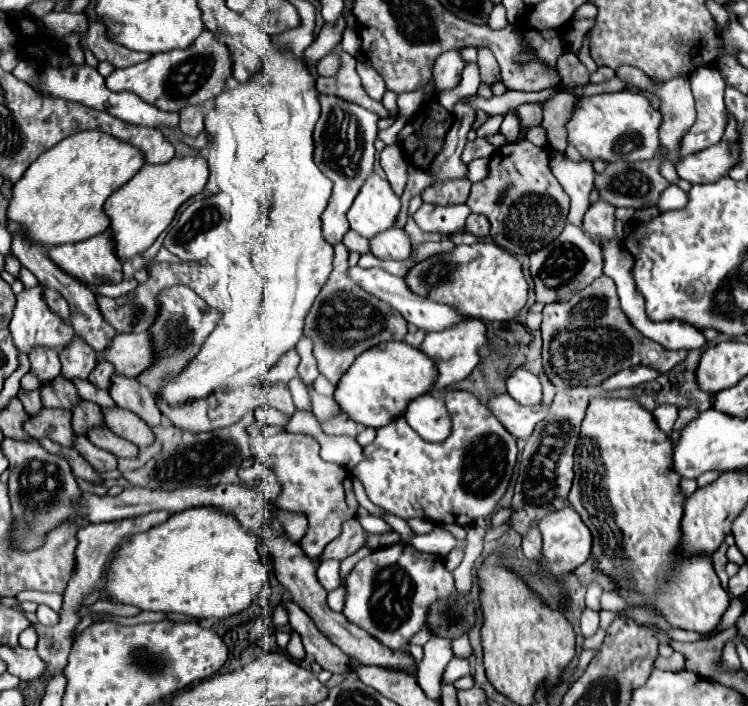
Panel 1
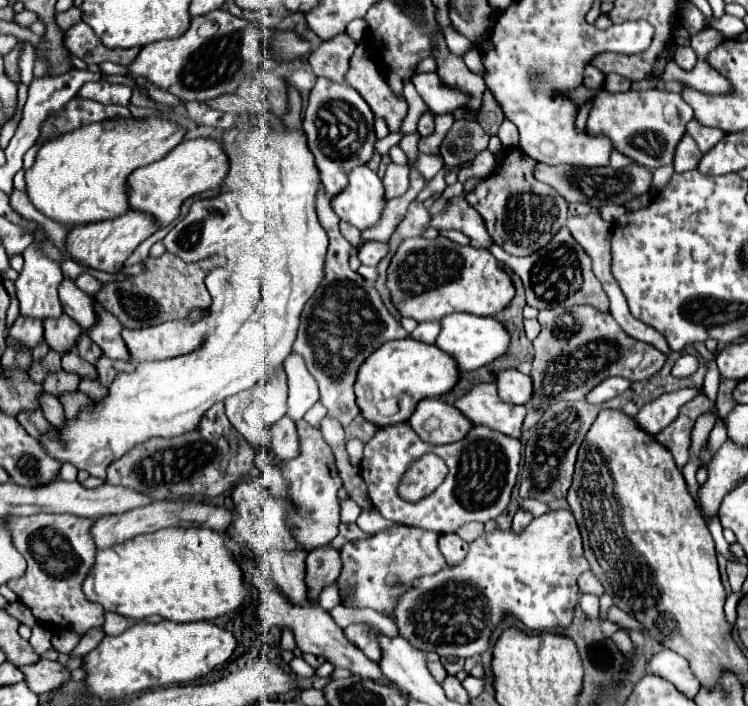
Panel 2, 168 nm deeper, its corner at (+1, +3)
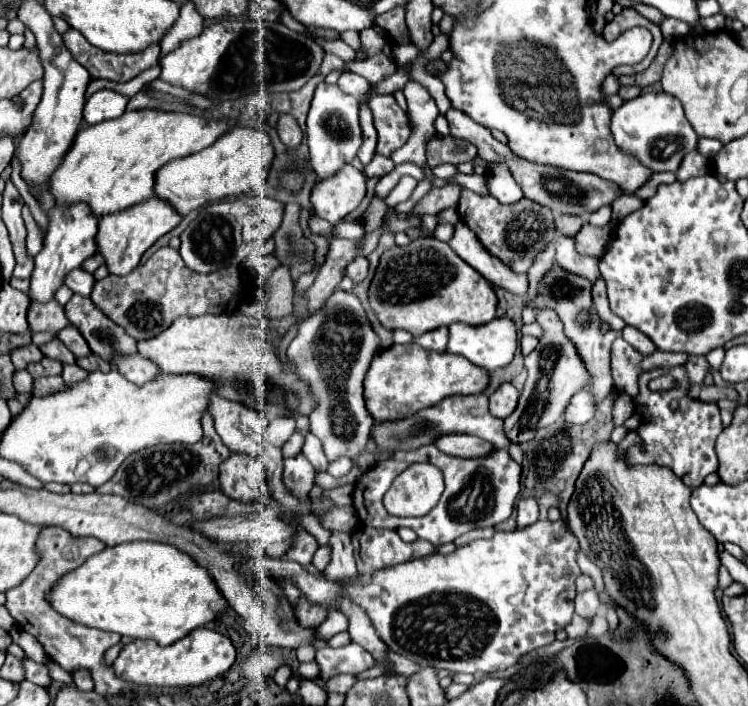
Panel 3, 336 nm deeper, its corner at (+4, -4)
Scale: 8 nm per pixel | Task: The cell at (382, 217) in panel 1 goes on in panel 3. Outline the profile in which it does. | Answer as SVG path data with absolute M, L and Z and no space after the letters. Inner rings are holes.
M348 164L336 176L316 184L312 188L310 202L320 218L328 220L330 224L338 224L360 206L364 196L366 176Z

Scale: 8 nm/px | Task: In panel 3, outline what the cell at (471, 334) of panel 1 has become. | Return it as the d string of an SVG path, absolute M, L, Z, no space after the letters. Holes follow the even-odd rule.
M494 318L488 324L482 326L466 326L466 324L450 324L450 340L446 346L446 352L450 354L460 354L464 358L468 358L472 364L486 368L488 372L494 372L498 368L504 368L512 362L514 352L516 352L516 344L518 344L518 334L516 334L516 326L512 320L508 318Z

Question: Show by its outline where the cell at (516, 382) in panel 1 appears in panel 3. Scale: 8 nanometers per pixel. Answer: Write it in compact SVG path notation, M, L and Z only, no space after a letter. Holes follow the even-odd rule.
M504 382L500 384L500 388L490 396L490 412L498 418L506 418L514 412L518 402L518 390L514 388L514 384Z

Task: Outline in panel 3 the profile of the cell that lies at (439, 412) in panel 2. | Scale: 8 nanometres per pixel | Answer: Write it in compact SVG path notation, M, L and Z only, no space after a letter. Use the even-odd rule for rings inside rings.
M444 434L434 438L434 446L448 456L482 456L490 452L494 446L486 440L468 434Z

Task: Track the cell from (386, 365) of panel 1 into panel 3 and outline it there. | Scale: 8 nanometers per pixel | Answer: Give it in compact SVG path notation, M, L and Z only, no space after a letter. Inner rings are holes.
M414 342L394 344L380 350L364 378L364 400L376 422L402 420L418 410L438 404L454 394L480 394L488 384L488 372L464 360L464 356L448 356L446 352L424 350Z

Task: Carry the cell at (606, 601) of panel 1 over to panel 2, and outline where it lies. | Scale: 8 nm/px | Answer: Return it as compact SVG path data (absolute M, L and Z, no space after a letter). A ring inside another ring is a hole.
M591 571L581 573L581 577L579 577L579 589L581 589L581 593L593 593L593 595L601 595L603 593L601 581Z

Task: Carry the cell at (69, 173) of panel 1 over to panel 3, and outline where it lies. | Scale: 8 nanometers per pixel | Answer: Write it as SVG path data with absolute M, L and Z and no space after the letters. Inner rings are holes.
M136 110L124 112L120 118L98 122L94 126L80 128L72 146L62 156L60 166L52 172L48 186L52 188L50 194L56 200L58 208L70 208L74 204L88 204L94 216L106 216L114 212L122 212L132 208L148 198L154 196L154 172L164 166L168 160L182 158L194 154L206 146L210 146L220 134L230 130L228 122L208 122L198 116L190 114L176 114L176 112L158 112L158 110Z

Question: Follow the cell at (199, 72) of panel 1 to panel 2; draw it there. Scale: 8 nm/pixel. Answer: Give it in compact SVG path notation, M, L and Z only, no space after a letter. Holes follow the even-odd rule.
M217 9L205 15L193 17L187 33L183 33L181 37L163 39L159 43L151 43L143 47L143 51L139 53L135 63L129 67L129 71L131 75L147 77L149 81L153 81L161 89L173 93L175 97L183 101L209 101L225 93L237 93L237 89L245 85L245 81L249 81L251 77L255 77L255 73L259 73L261 65L263 65L263 43L261 43L259 25Z

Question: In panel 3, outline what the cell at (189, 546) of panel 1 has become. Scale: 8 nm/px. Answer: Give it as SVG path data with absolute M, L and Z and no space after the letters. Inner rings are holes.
M128 542L104 548L100 554L76 568L76 572L64 576L52 588L52 592L48 592L48 600L56 610L60 610L62 616L68 616L84 626L118 632L120 636L130 638L152 638L160 646L168 646L184 638L194 628L212 622L216 612L210 608L210 604L222 600L222 594L210 572L178 548L162 542Z

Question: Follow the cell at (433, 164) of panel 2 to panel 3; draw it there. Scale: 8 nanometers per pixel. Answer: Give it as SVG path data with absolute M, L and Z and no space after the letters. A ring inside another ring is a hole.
M402 176L402 178L400 178L400 182L396 184L396 188L388 194L386 204L390 204L390 206L398 206L400 202L408 200L408 198L410 198L410 194L414 192L416 184L418 184L418 180L414 180L412 176Z

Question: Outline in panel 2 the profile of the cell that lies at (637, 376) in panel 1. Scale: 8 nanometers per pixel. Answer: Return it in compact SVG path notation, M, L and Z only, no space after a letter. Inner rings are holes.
M609 377L605 381L601 381L595 389L591 389L587 395L585 395L585 401L591 403L591 405L601 405L609 399L613 399L615 395L621 395L625 389L629 389L629 381L623 379L623 377Z

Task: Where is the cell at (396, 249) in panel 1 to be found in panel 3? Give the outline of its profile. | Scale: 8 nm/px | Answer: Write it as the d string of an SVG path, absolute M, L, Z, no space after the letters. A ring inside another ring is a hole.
M358 256L352 264L348 264L346 268L346 276L350 276L354 282L362 282L368 274L368 258Z

